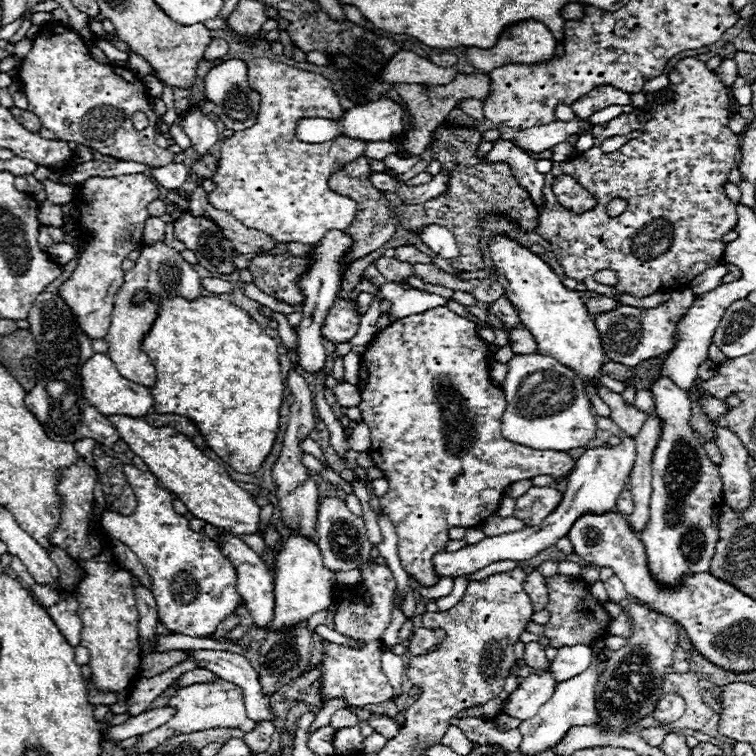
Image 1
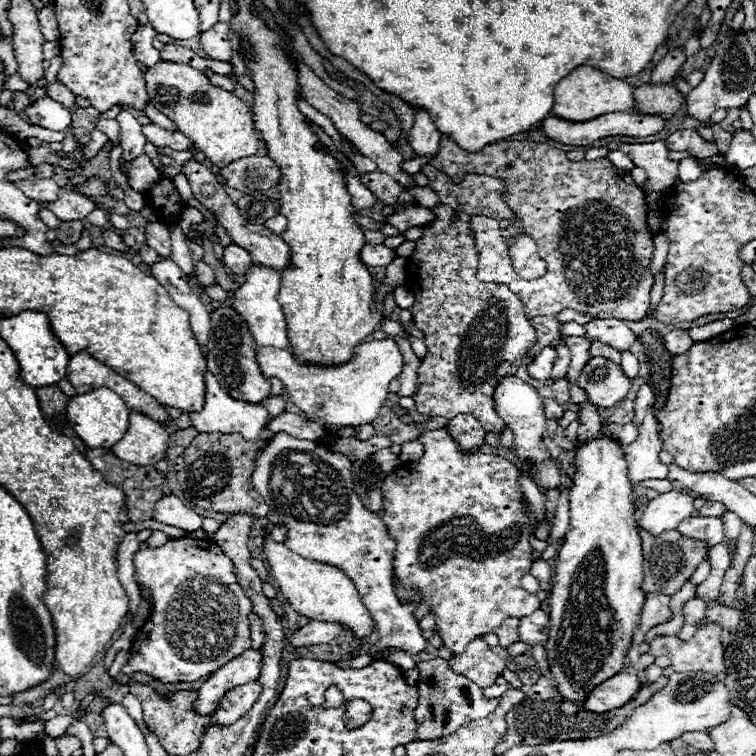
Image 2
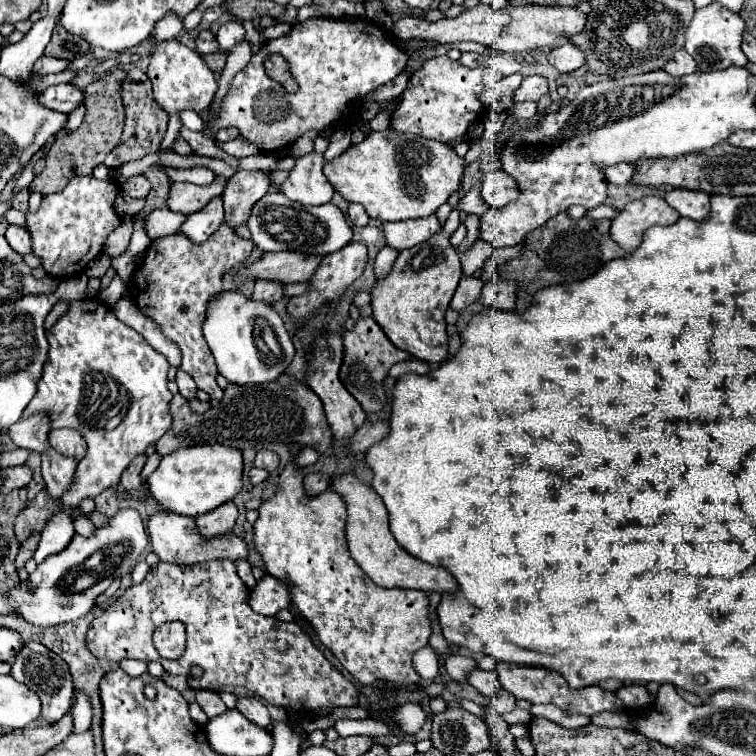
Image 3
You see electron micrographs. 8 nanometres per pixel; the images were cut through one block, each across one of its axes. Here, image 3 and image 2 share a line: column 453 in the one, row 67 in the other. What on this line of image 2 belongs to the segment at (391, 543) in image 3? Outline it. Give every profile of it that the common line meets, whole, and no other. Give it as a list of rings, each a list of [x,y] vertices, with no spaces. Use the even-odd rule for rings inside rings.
[[[580,66],[580,68],[574,68],[566,76],[566,80],[556,84],[552,114],[564,120],[572,120],[572,122],[584,122],[584,120],[610,114],[610,112],[632,112],[634,108],[632,92],[634,88],[630,84],[618,78],[612,78],[600,70],[594,70],[590,66]]]

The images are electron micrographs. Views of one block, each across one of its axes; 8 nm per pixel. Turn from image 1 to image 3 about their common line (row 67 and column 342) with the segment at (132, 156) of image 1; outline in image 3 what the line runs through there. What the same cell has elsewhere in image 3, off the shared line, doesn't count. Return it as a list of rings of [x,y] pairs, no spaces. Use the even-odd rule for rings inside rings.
[[[308,18],[304,22],[294,24],[292,30],[284,38],[266,42],[252,56],[252,60],[246,64],[246,68],[240,70],[232,78],[230,92],[226,92],[218,114],[214,116],[210,108],[204,114],[206,130],[210,134],[216,134],[222,128],[236,128],[244,140],[254,142],[260,150],[272,152],[272,150],[278,150],[278,148],[286,148],[308,130],[320,130],[320,128],[324,128],[328,124],[336,124],[336,122],[344,120],[350,114],[350,110],[352,110],[348,106],[350,100],[358,100],[360,96],[372,92],[376,86],[390,82],[394,76],[398,76],[404,70],[406,60],[408,60],[408,56],[398,46],[394,46],[394,42],[390,40],[388,32],[380,32],[380,28],[376,28],[376,24],[372,24],[368,20],[360,20],[360,18],[358,20]],[[272,52],[278,52],[278,54],[282,54],[288,60],[290,72],[292,72],[292,76],[298,82],[298,92],[296,94],[288,94],[278,82],[274,82],[264,72],[262,58],[266,58]]]

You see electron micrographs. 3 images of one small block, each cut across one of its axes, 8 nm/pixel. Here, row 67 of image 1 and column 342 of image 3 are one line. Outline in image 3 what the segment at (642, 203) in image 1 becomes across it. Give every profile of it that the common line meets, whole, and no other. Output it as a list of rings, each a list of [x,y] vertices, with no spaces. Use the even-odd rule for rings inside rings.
[[[212,560],[200,562],[192,566],[178,566],[158,562],[150,568],[146,580],[142,584],[130,586],[114,604],[102,610],[98,618],[92,620],[92,626],[86,632],[88,650],[102,660],[122,660],[134,658],[142,662],[160,662],[168,674],[182,674],[188,678],[190,688],[194,690],[222,690],[222,688],[242,688],[250,694],[264,698],[270,704],[308,710],[314,712],[318,708],[336,708],[336,706],[354,706],[358,690],[354,684],[344,678],[312,644],[312,640],[302,632],[302,628],[294,622],[280,622],[276,616],[262,616],[248,608],[248,588],[236,574],[236,566],[232,560]],[[172,618],[186,624],[188,644],[184,656],[180,660],[164,660],[158,656],[152,644],[152,632],[158,624],[170,622]],[[192,666],[202,668],[202,676],[192,676]]]

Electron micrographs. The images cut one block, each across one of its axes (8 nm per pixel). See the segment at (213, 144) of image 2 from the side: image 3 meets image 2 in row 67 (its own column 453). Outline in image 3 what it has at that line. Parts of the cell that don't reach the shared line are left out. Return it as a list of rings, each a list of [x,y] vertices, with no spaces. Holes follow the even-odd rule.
[[[386,128],[382,132],[370,132],[360,144],[352,144],[340,156],[324,164],[324,174],[336,192],[342,194],[344,200],[362,204],[372,220],[390,222],[390,220],[408,220],[408,218],[422,218],[436,212],[440,204],[448,200],[448,196],[460,188],[462,172],[466,164],[464,158],[456,156],[452,148],[444,142],[428,140],[416,134],[396,132],[394,128]]]

